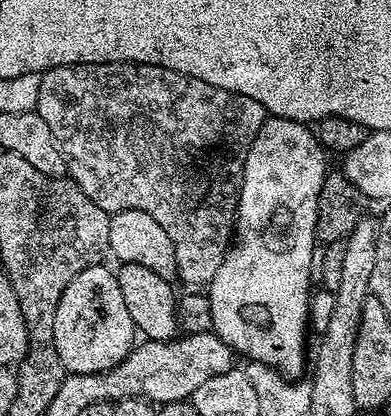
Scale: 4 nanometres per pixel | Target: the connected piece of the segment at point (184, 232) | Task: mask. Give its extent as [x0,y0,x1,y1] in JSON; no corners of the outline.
[37,62,269,288]

